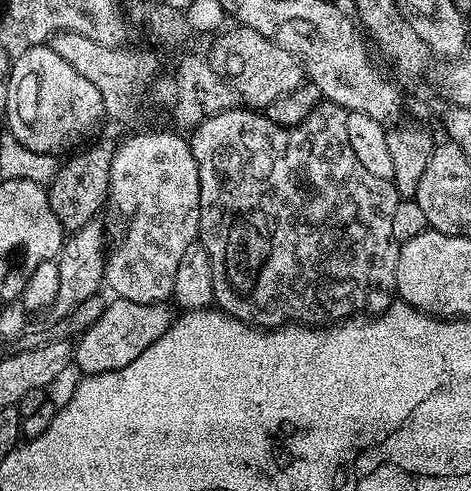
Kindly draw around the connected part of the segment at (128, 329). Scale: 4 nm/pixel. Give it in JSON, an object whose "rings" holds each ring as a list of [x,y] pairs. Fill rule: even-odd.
{"rings":[[[116,297],[105,304],[102,315],[98,315],[98,323],[94,323],[74,341],[74,365],[81,369],[81,374],[91,375],[118,371],[126,367],[126,363],[134,363],[150,343],[162,339],[174,320],[173,306],[168,303],[147,305],[134,303],[125,297]]]}

